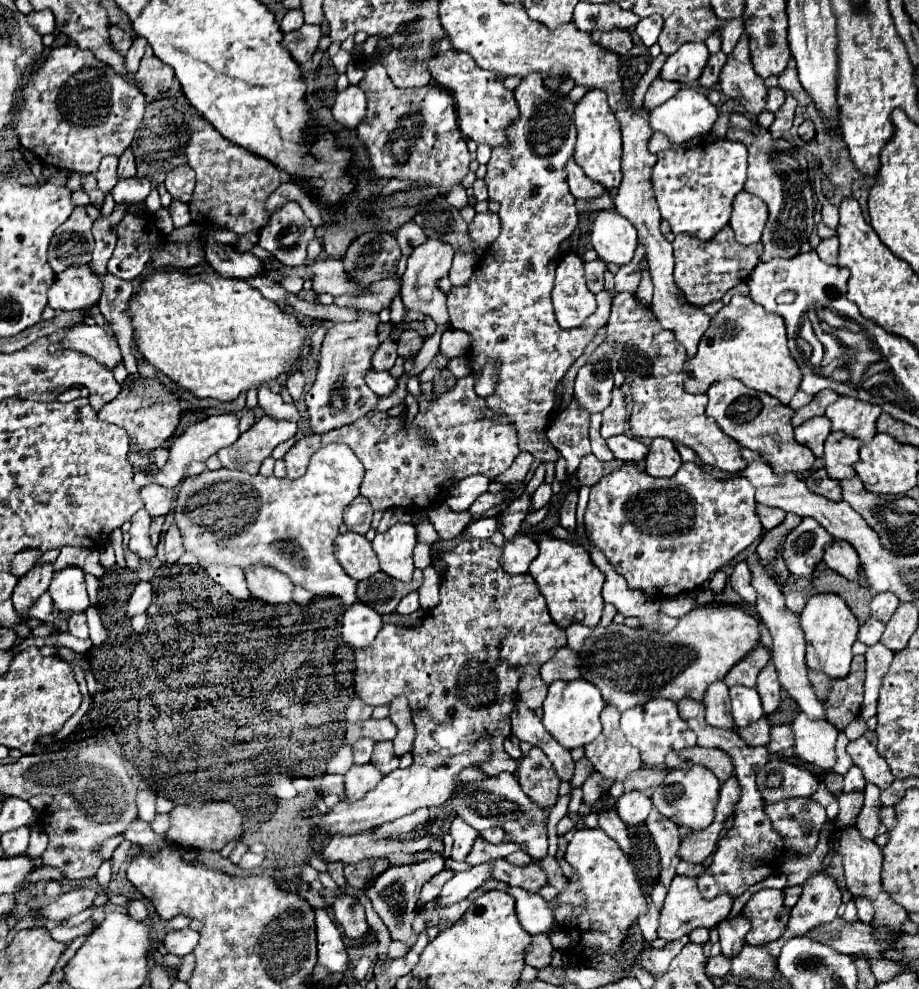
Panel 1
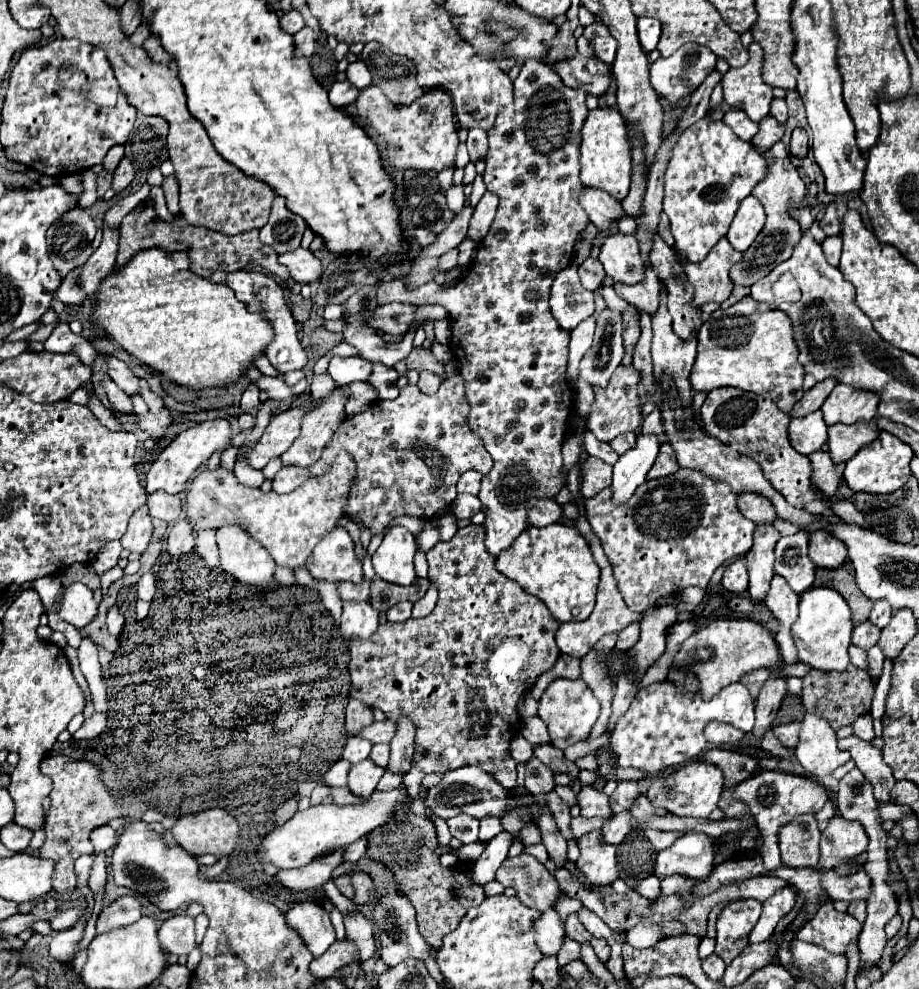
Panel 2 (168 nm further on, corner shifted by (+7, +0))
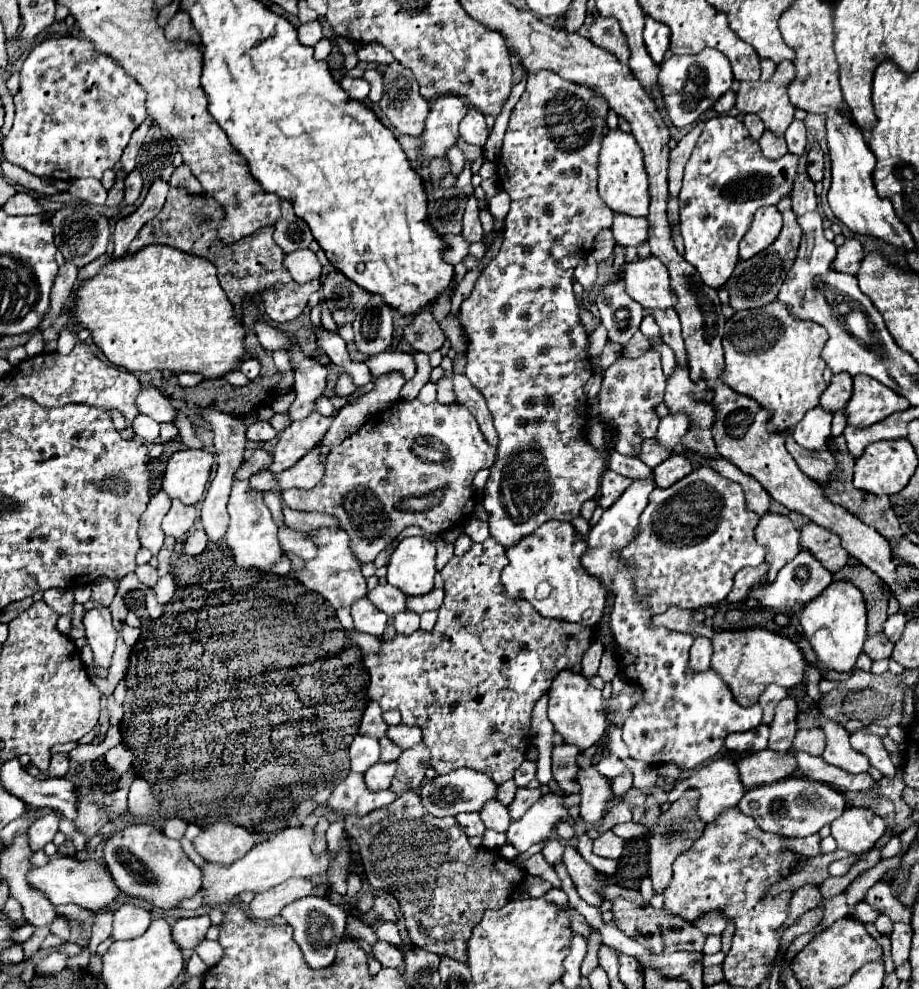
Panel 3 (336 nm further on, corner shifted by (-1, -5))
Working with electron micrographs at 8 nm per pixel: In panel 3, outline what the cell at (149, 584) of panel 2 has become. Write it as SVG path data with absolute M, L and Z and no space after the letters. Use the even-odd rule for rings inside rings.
M165 574L163 578L159 578L157 586L155 586L155 594L157 594L157 600L161 604L167 604L173 594L175 594L175 580L173 580L173 574Z

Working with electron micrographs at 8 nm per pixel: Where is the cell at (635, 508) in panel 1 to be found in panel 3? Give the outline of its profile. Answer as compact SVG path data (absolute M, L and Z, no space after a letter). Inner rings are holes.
M701 466L697 470L693 470L689 476L685 476L681 482L675 482L673 486L669 488L655 488L649 496L649 504L645 508L645 512L641 514L641 530L639 530L639 536L623 550L623 556L627 560L633 562L631 570L633 570L633 576L635 576L635 584L637 584L637 592L639 594L649 594L649 606L655 614L661 614L661 612L667 612L671 606L677 606L677 608L689 608L689 610L695 610L695 608L701 608L701 606L709 606L709 604L717 604L721 600L727 598L727 594L731 592L733 588L733 576L737 574L737 570L741 570L743 566L759 566L765 558L765 548L759 546L753 538L753 530L759 522L759 516L753 514L747 506L745 506L745 496L743 496L743 490L739 484L723 478L721 474L717 474L715 470L707 468L707 466Z

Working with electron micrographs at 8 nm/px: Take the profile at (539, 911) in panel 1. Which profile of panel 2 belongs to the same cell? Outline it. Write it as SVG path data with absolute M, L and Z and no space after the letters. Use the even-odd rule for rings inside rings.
M545 909L533 923L533 931L535 931L535 939L537 939L537 947L543 951L543 955L557 955L563 937L565 937L565 929L563 923L559 921L559 915L553 909Z

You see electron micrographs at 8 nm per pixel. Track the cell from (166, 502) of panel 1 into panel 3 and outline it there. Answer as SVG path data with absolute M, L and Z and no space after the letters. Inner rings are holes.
M173 500L173 506L167 512L167 516L163 518L161 528L163 528L165 536L181 538L185 532L189 532L193 522L195 522L195 508L193 506L185 506L183 502Z

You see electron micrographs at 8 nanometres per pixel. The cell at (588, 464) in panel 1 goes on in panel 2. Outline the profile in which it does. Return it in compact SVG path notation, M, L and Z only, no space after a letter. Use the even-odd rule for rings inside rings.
M587 457L581 463L581 495L589 499L609 485L611 485L611 465L605 465L597 457Z

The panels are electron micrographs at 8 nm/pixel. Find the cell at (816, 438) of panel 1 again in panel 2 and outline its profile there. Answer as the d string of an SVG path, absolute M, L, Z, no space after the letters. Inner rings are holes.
M815 411L799 419L791 419L789 441L793 449L801 455L811 455L819 451L827 441L827 425L823 421L821 411Z

